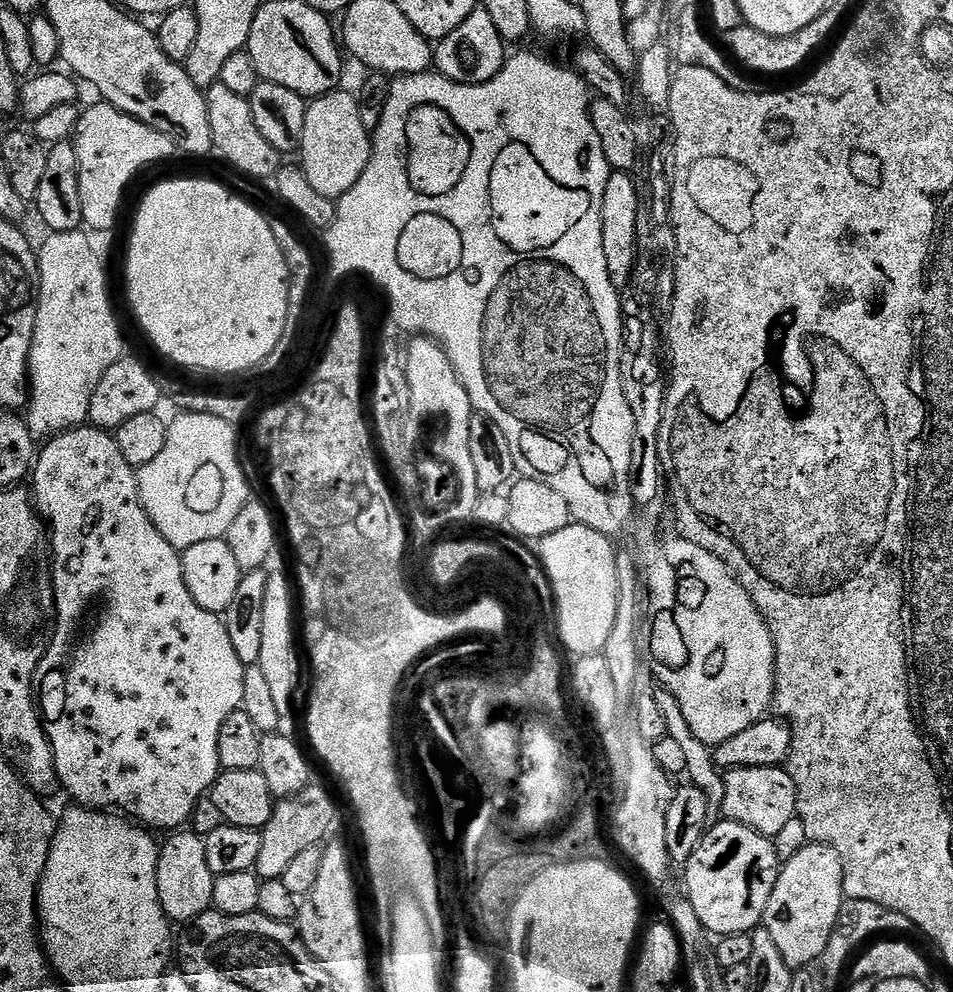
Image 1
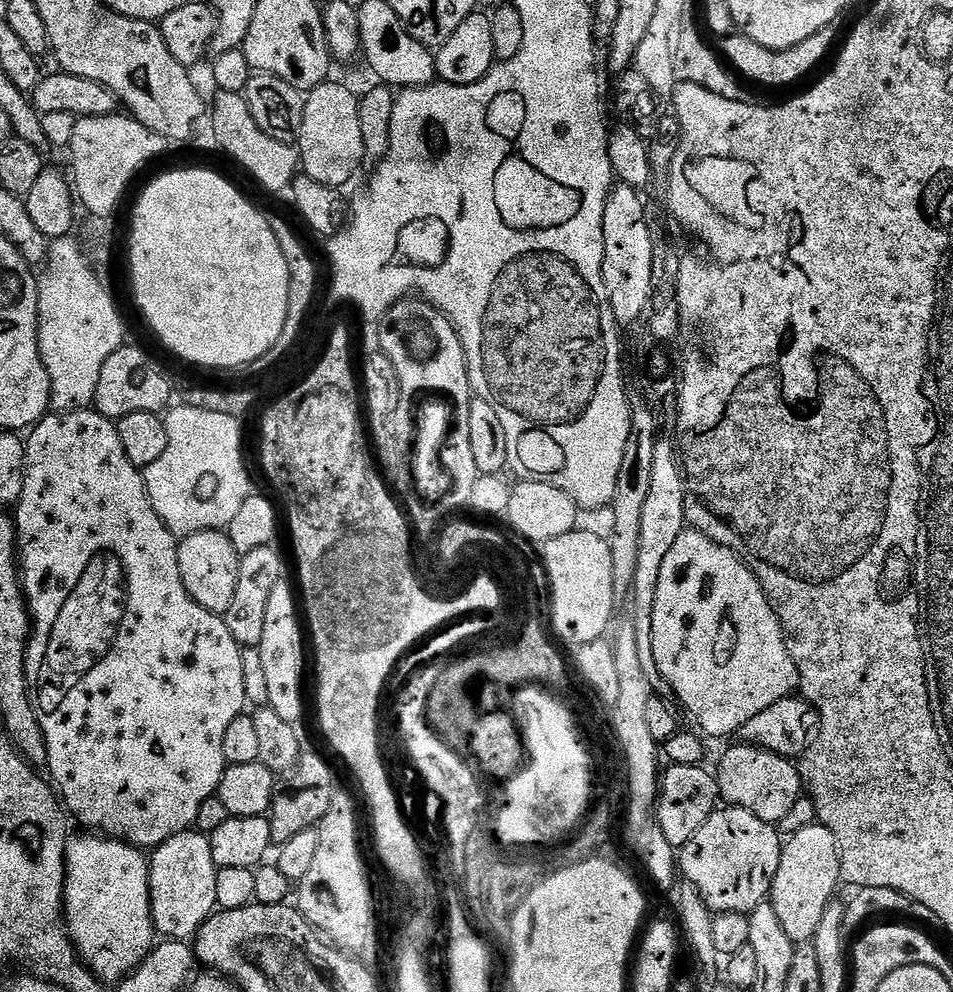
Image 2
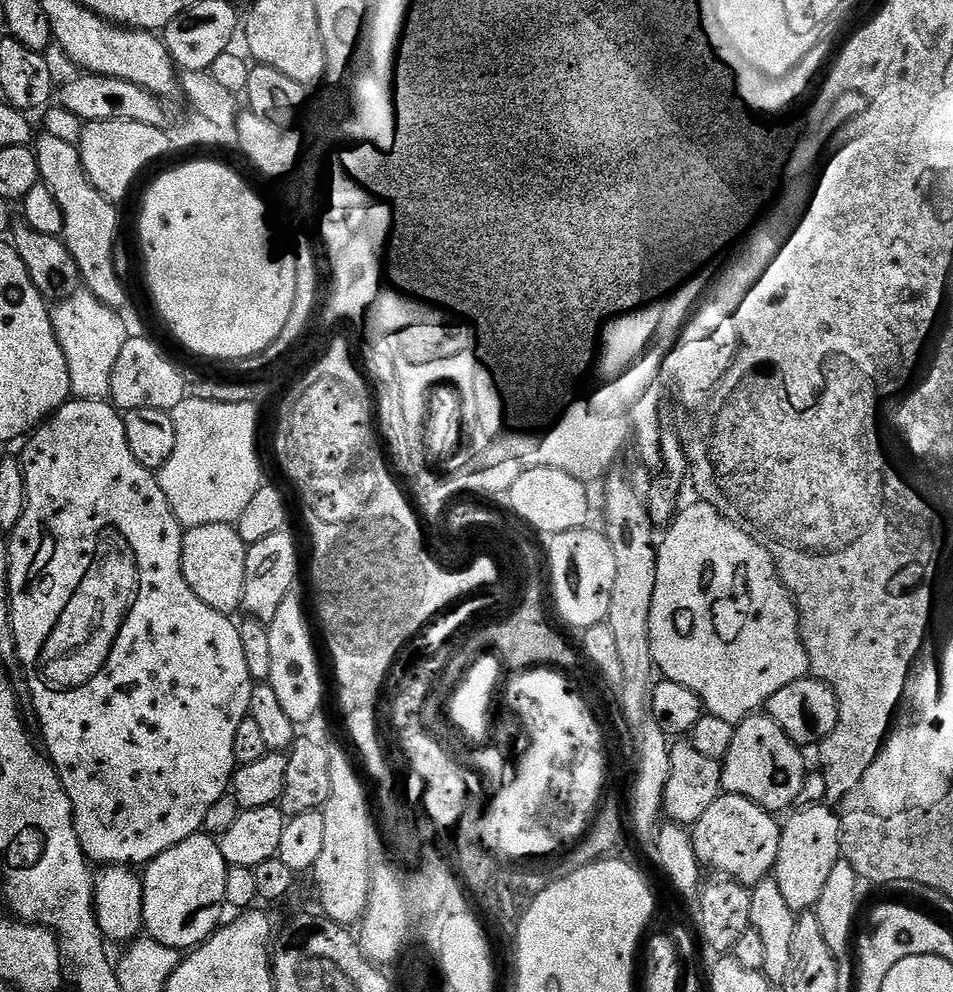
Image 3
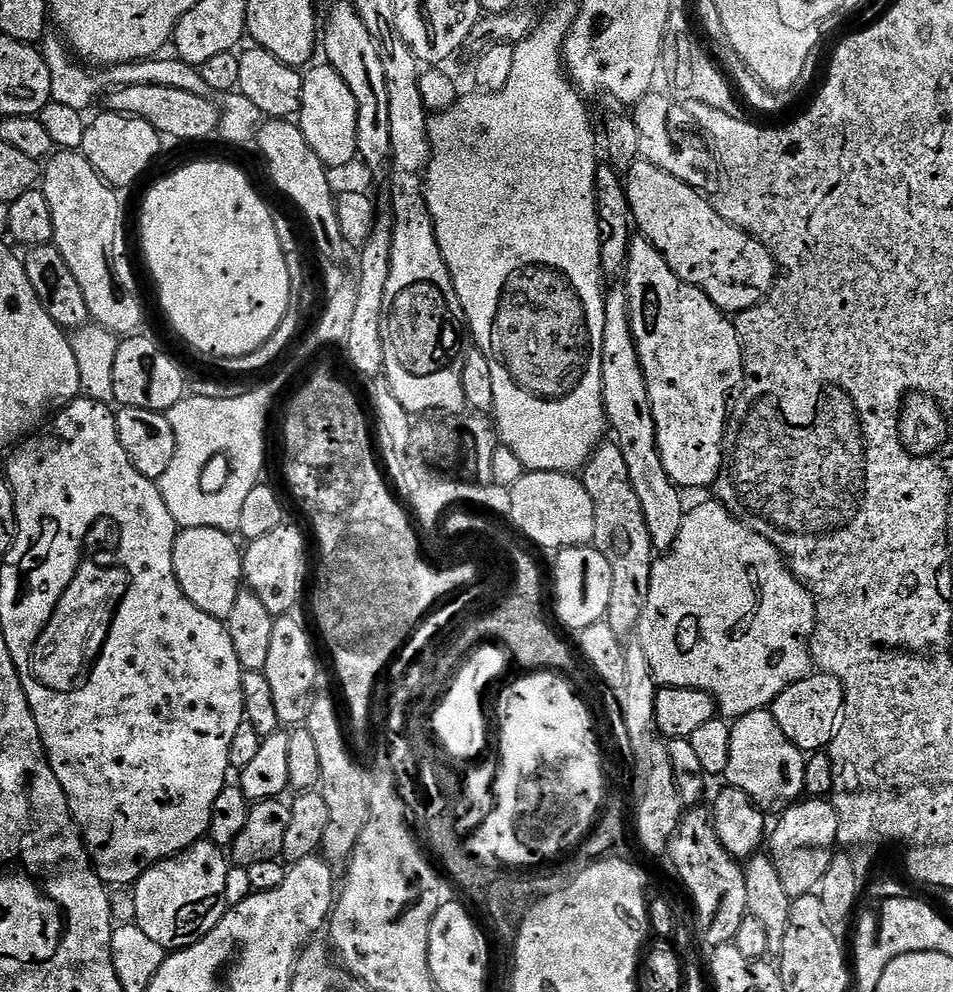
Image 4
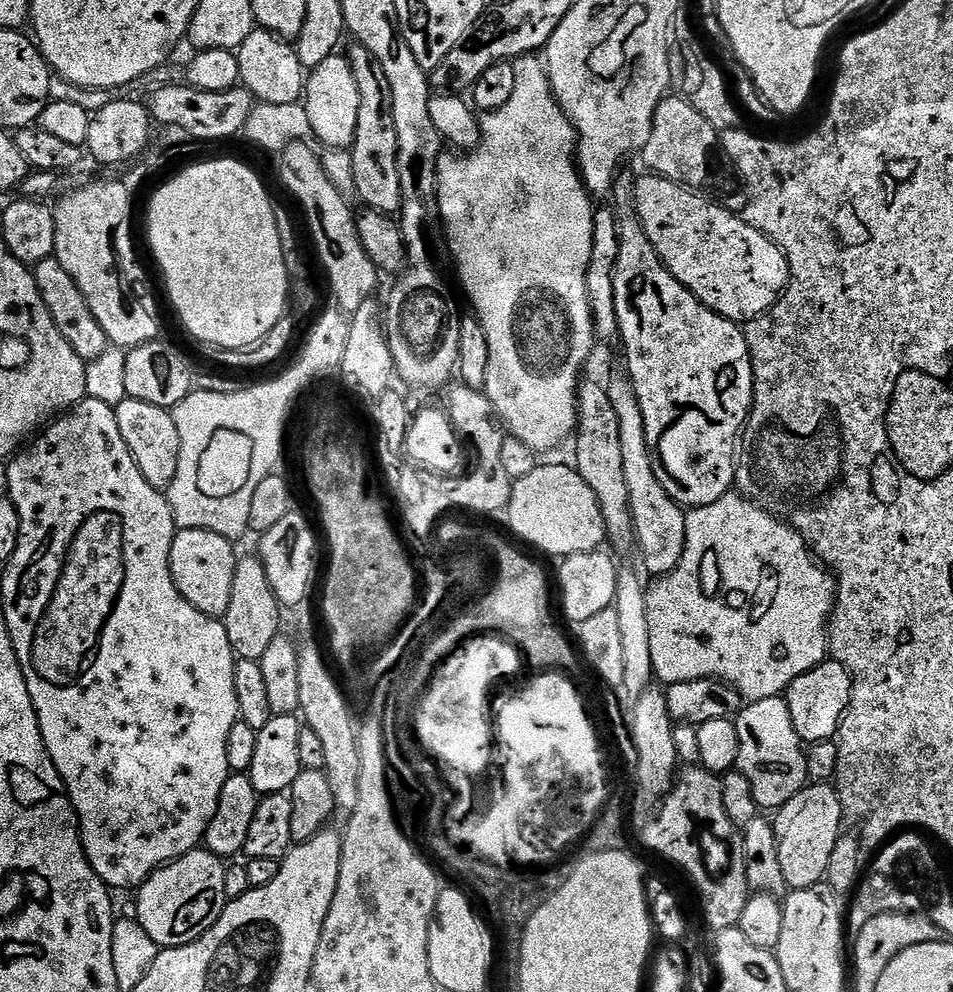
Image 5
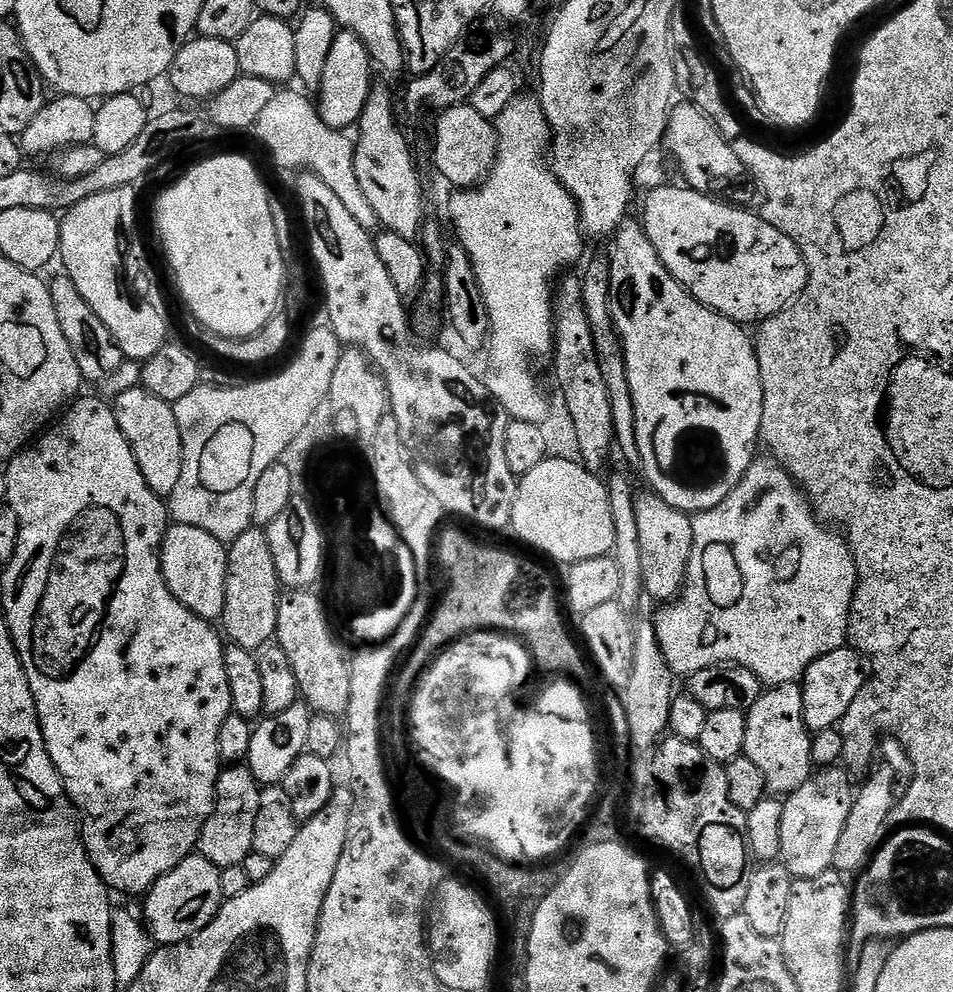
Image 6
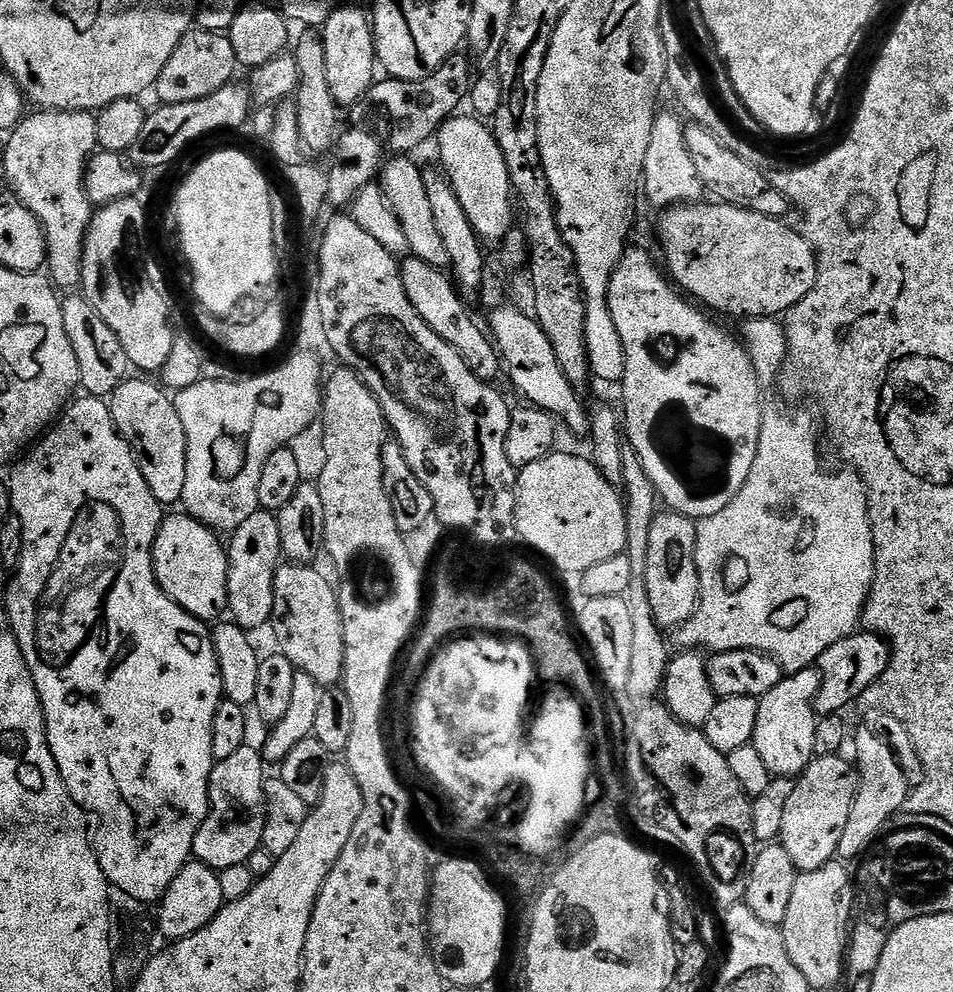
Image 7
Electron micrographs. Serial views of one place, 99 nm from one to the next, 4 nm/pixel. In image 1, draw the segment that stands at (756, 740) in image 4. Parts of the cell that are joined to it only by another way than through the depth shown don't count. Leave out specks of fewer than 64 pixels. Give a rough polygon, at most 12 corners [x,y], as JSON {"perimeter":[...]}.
{"perimeter":[[723,773],[723,815],[773,837],[797,819],[792,775]]}

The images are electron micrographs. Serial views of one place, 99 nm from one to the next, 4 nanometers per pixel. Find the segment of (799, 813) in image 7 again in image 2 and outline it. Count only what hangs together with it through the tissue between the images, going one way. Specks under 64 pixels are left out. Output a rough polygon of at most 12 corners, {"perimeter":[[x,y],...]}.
{"perimeter":[[825,824],[783,841],[770,903],[792,941],[816,935],[842,877]]}

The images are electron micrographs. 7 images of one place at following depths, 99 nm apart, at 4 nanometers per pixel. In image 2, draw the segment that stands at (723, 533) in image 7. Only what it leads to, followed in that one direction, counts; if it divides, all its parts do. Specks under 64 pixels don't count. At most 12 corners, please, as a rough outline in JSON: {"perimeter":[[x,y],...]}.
{"perimeter":[[685,530],[652,653],[705,737],[799,689],[743,559]]}

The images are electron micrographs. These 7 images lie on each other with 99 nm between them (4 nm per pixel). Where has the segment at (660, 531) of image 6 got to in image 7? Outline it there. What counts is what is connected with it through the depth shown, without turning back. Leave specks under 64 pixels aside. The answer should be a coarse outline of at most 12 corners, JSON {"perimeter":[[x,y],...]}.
{"perimeter":[[657,511],[646,582],[661,630],[696,613],[695,520]]}

